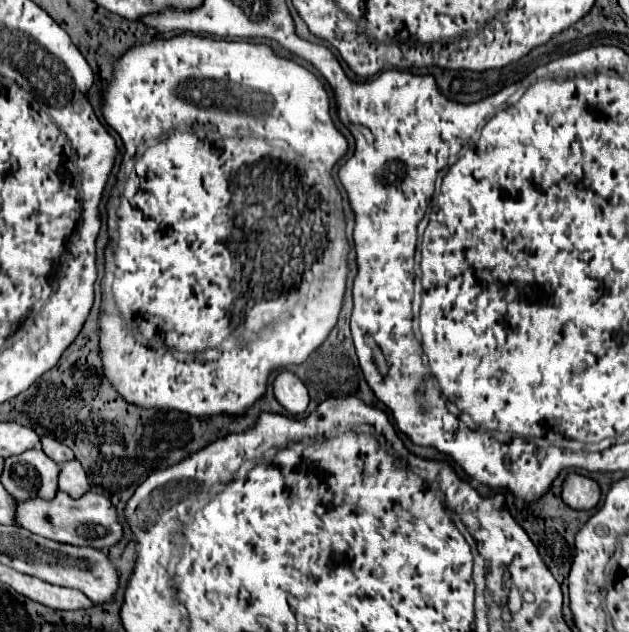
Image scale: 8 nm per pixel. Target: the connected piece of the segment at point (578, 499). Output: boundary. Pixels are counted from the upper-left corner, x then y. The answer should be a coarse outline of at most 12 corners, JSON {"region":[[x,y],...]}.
{"region":[[569,474],[561,498],[573,510],[599,504],[601,488],[591,478]]}

